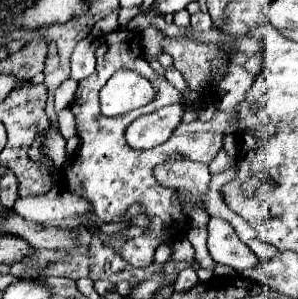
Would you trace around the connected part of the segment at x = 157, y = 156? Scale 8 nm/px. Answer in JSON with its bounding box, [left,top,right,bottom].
[64,30,222,268]

